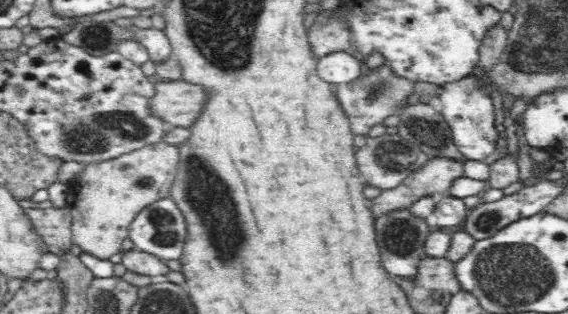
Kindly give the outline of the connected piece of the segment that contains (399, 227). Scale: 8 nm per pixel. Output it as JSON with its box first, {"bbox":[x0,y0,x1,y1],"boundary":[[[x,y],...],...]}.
{"bbox":[375,209,432,282],"boundary":[[[404,209],[397,213],[389,214],[375,220],[375,230],[377,230],[377,242],[383,248],[381,250],[381,264],[387,270],[387,274],[405,278],[407,282],[417,280],[418,262],[421,254],[425,254],[425,241],[432,227],[425,224],[425,221],[416,219],[410,209]]]}

